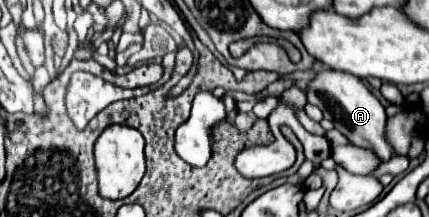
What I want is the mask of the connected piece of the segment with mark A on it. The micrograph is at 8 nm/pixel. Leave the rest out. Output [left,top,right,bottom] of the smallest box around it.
[306,69,392,161]

